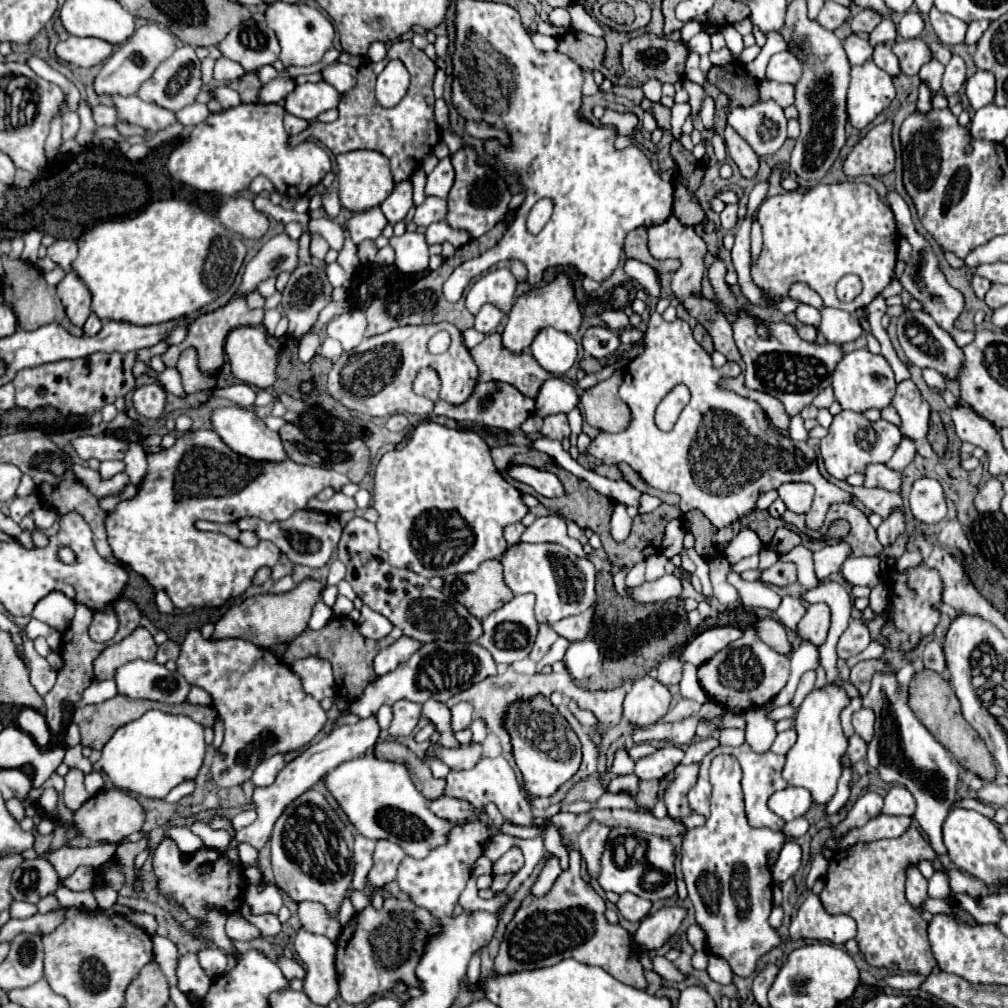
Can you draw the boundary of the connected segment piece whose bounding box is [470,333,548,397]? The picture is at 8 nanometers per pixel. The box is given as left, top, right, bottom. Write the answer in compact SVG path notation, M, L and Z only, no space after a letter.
M490 333L484 337L480 345L470 349L470 355L474 363L478 365L478 381L504 381L514 385L520 393L526 397L536 397L536 391L540 389L540 383L548 379L548 373L536 363L532 353L522 351L522 353L512 353L502 345L502 335L500 333Z

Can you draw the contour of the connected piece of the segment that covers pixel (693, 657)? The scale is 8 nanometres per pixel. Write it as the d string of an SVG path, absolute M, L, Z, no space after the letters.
M732 625L706 629L706 631L698 633L692 641L688 641L688 645L684 647L682 659L690 661L698 667L740 637L742 637L742 631L738 627L732 627Z

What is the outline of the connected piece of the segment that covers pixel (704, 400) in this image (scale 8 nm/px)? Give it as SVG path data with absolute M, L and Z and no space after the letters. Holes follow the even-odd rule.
M652 313L650 323L648 323L648 331L644 335L644 351L642 351L642 355L632 359L628 363L628 367L624 369L624 383L618 393L620 399L628 403L628 407L632 409L632 423L628 429L614 433L614 435L600 431L596 435L596 439L592 439L588 453L606 465L628 463L636 473L640 473L640 477L648 485L652 485L660 491L678 493L680 495L680 509L684 513L690 509L698 509L716 527L726 527L726 525L738 521L740 517L748 515L750 511L754 511L756 501L762 493L766 493L770 489L778 489L782 483L788 483L788 481L804 481L804 483L810 483L816 487L816 513L810 513L808 529L812 529L812 531L820 529L828 507L834 503L850 503L852 495L820 475L818 463L816 463L816 453L808 445L808 441L792 441L788 435L780 433L778 429L774 429L768 423L764 409L756 401L740 397L734 391L724 391L720 387L720 379L738 377L738 375L740 375L738 363L726 363L722 369L712 367L710 355L694 341L692 329L686 321L676 319L672 323L666 323L660 313ZM676 383L684 383L692 391L692 399L684 407L684 411L680 413L674 429L664 433L654 423L654 409Z

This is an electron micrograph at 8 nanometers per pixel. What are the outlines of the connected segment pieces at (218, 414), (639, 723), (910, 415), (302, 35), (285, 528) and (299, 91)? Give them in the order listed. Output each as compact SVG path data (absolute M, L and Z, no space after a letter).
M238 405L218 407L210 413L210 423L212 423L212 429L220 435L220 439L232 451L236 451L240 455L246 455L246 457L256 459L256 461L280 461L280 459L286 457L280 435L276 431L270 431L264 425L264 421L252 409L244 409L244 407L238 407Z
M646 675L634 681L624 699L624 719L634 727L646 729L658 723L670 707L670 691L654 677Z
M906 379L896 385L896 395L892 399L892 405L902 419L900 431L912 441L924 439L928 433L930 407L928 407L928 401L920 395L912 379Z
M276 1L270 3L266 9L266 21L268 25L276 31L278 41L280 41L280 61L288 67L288 65L316 65L322 61L324 53L332 47L332 39L334 39L334 27L332 23L314 7L306 5L306 3L284 3L284 1Z
M308 509L298 511L290 519L276 521L276 523L268 523L268 521L262 521L256 517L244 517L238 521L238 527L240 527L240 531L256 533L258 539L272 541L292 563L308 565L308 567L316 567L316 569L324 567L330 561L332 551L336 549L336 543L340 541L340 533L342 533L342 527L334 515L308 511Z
M320 81L320 83L304 83L298 85L288 97L286 97L286 109L306 121L314 121L320 113L328 109L336 109L340 101L338 91Z

